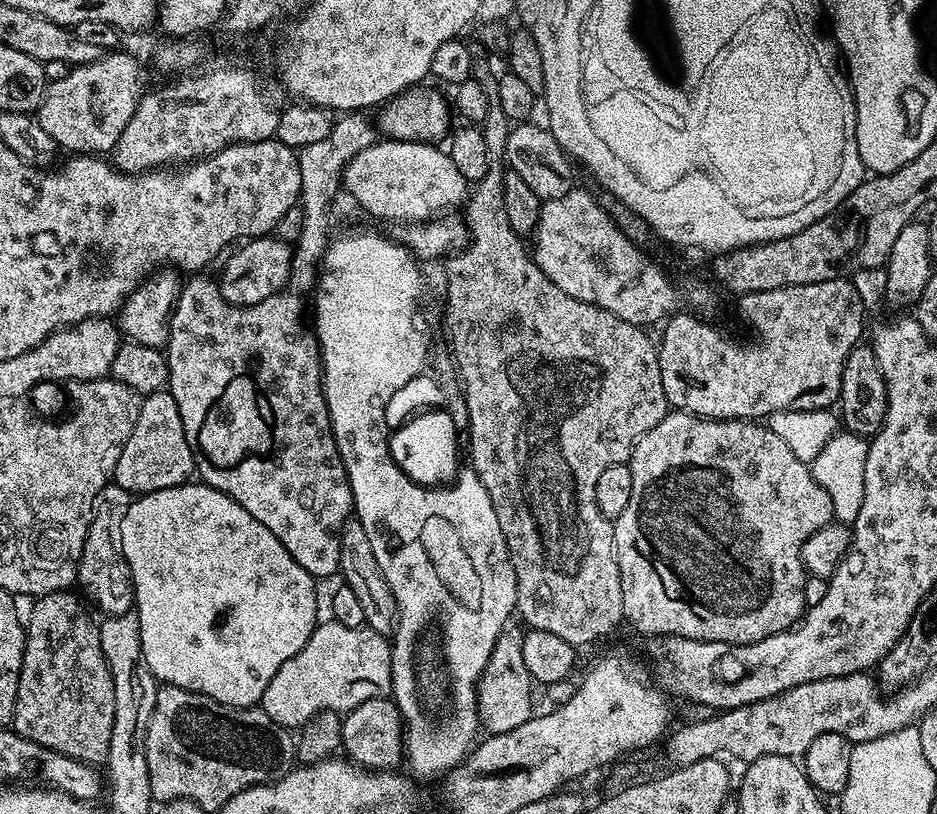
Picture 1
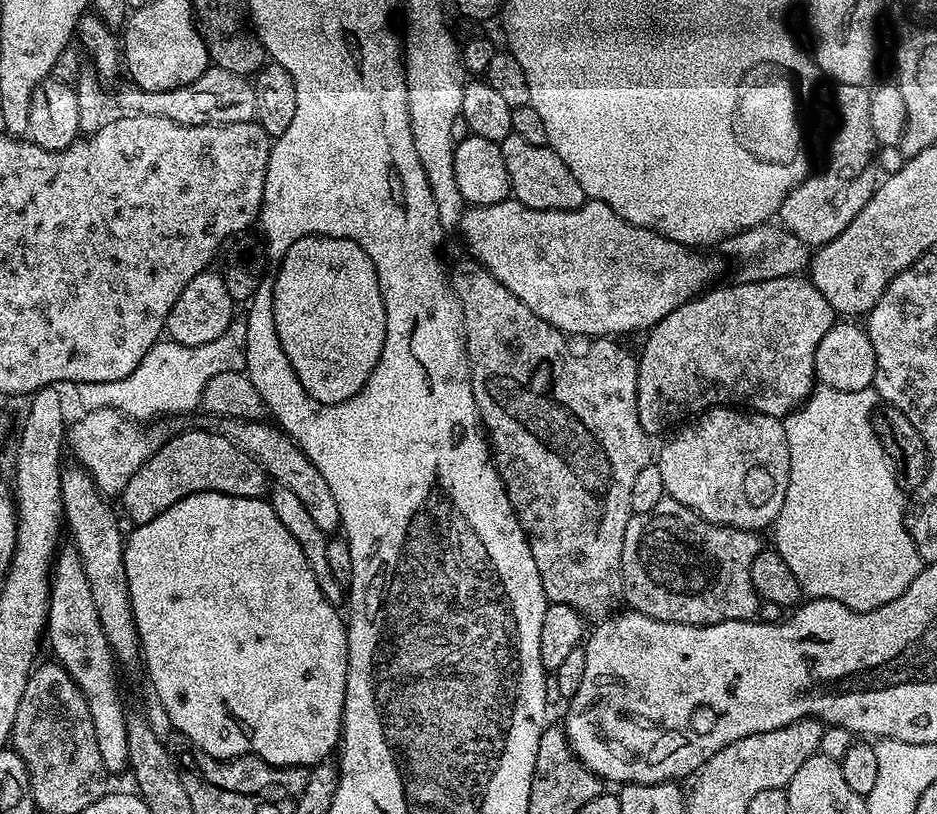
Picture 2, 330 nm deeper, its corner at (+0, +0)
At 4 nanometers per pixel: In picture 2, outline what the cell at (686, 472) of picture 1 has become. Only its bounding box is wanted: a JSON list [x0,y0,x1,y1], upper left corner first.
[620,498,762,624]

